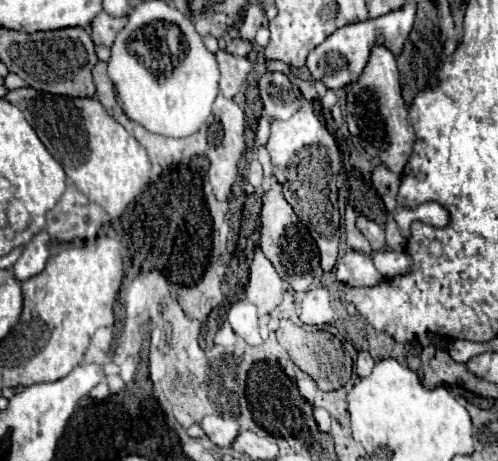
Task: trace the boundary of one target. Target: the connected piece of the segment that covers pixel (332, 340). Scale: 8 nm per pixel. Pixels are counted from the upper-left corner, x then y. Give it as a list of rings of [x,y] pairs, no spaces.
[[[281,320],[279,328],[277,328],[277,340],[287,350],[289,358],[305,374],[309,374],[323,392],[337,390],[337,388],[345,386],[347,380],[351,378],[351,372],[345,368],[345,350],[343,350],[343,344],[333,334],[329,334],[325,330],[303,330],[301,326],[293,324],[291,320]]]

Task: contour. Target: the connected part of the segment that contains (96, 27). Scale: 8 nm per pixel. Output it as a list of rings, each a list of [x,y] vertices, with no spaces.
[[[105,12],[97,14],[91,22],[91,38],[95,44],[103,44],[103,46],[111,46],[117,32],[127,24],[127,16],[123,18],[113,18]]]

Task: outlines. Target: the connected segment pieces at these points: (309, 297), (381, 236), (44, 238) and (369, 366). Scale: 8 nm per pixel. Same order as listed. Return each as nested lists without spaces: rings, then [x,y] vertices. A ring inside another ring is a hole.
[[[327,288],[307,290],[299,304],[299,320],[309,326],[323,326],[333,320],[333,308]]]
[[[359,216],[357,218],[357,228],[361,230],[361,234],[369,240],[369,244],[373,246],[373,250],[381,250],[385,246],[385,232],[383,228],[379,228],[375,222]]]
[[[43,230],[39,234],[33,236],[33,240],[29,244],[25,244],[23,254],[19,256],[19,260],[13,266],[13,274],[17,276],[17,280],[27,280],[35,274],[39,274],[49,258],[49,234]]]
[[[359,352],[359,358],[357,358],[355,366],[357,366],[357,376],[359,376],[359,378],[365,378],[365,376],[371,374],[375,362],[373,362],[373,358],[369,356],[369,352]]]

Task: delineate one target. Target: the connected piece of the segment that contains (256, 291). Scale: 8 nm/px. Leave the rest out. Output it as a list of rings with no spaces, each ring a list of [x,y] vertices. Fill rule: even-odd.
[[[257,248],[249,270],[249,282],[245,288],[247,300],[255,304],[259,312],[269,314],[275,306],[279,306],[283,292],[285,292],[283,280],[275,272],[273,264],[265,258],[265,254]]]

